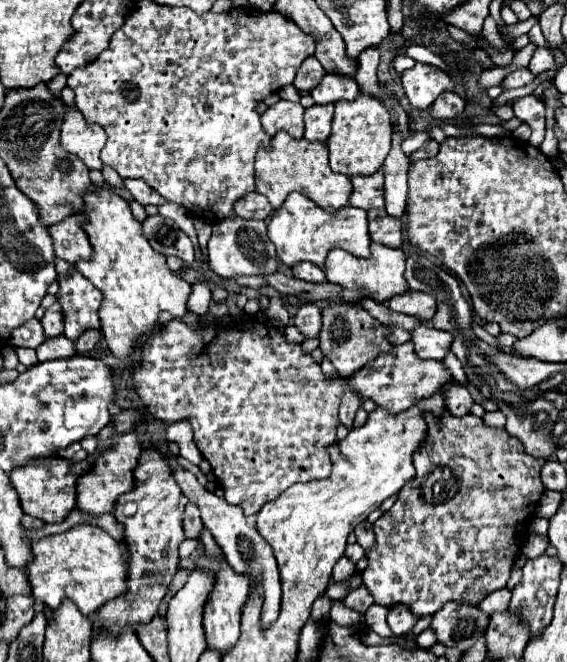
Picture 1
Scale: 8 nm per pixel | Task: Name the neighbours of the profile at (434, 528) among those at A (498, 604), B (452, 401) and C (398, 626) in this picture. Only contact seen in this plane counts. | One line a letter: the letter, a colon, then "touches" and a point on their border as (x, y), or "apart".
A: touches (490, 594)
B: touches (456, 416)
C: touches (407, 608)

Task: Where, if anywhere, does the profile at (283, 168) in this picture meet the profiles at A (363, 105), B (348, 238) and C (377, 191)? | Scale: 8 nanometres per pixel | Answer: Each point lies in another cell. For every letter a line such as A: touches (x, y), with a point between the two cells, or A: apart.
A: touches (330, 166)
B: touches (311, 200)
C: touches (351, 190)

